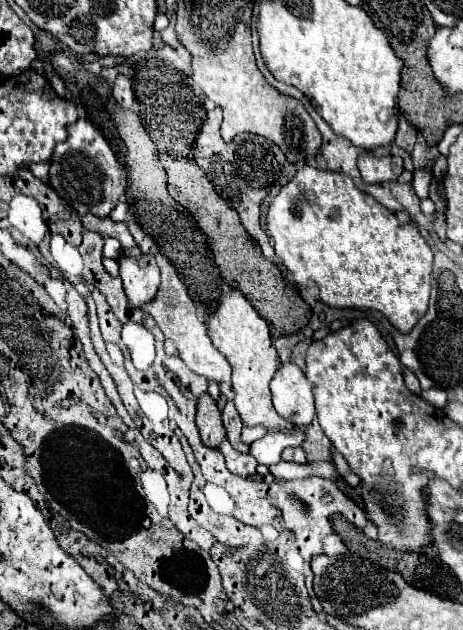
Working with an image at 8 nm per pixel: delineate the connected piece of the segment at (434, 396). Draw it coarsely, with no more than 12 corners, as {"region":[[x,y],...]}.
{"region":[[440,387],[422,391],[420,397],[440,409],[446,403],[446,391]]}

